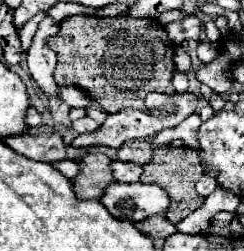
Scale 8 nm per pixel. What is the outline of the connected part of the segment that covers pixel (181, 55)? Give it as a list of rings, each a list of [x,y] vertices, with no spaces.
[[[180,45],[175,48],[174,63],[176,65],[176,70],[182,73],[186,73],[191,67],[190,56]]]

